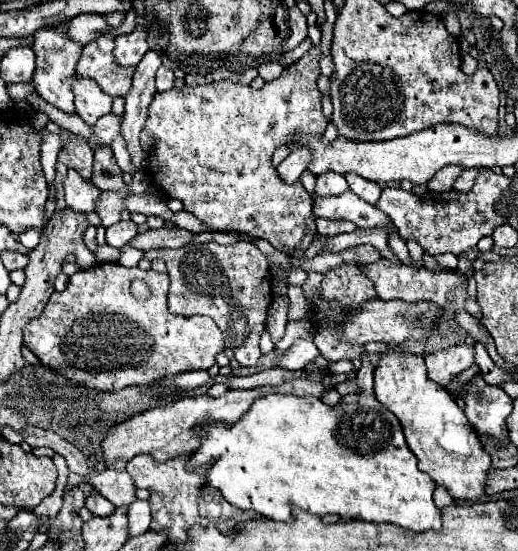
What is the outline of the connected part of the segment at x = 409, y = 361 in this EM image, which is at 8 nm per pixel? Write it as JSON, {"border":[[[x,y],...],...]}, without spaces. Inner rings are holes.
{"border":[[[389,350],[375,368],[375,398],[401,422],[407,446],[417,456],[419,470],[427,472],[457,500],[477,500],[485,494],[491,456],[483,450],[479,434],[467,422],[455,398],[427,376],[423,356]]]}

